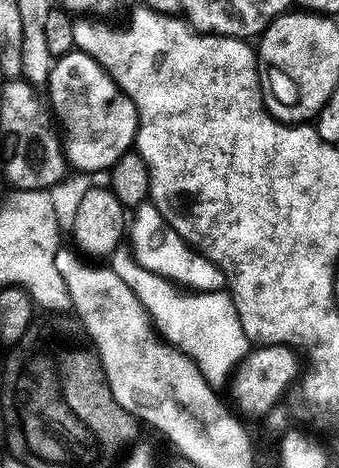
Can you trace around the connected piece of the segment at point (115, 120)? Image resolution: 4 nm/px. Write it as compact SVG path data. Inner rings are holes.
M72 50L58 57L51 71L46 91L51 92L55 103L55 112L63 123L61 140L65 148L65 160L68 165L80 168L83 172L103 172L110 170L126 152L132 151L135 132L139 128L139 112L135 104L115 84L115 80L89 54Z

